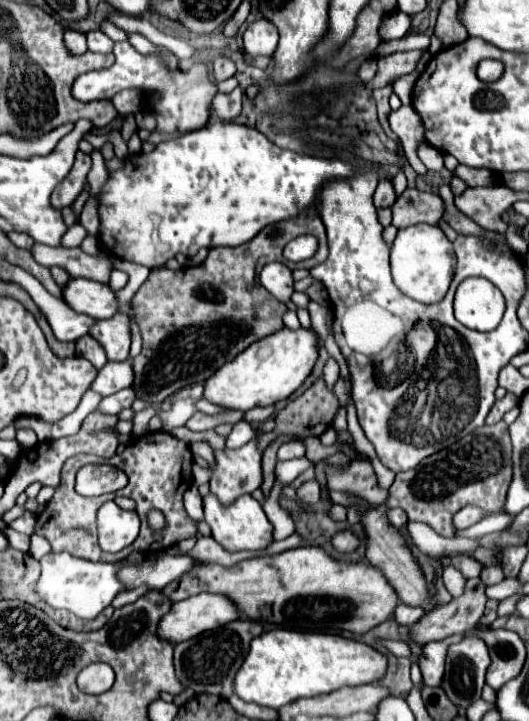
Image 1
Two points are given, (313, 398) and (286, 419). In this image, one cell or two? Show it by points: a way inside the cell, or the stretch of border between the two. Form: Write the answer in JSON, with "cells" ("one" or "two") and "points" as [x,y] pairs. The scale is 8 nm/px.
{"cells":"one","points":[[292,421]]}

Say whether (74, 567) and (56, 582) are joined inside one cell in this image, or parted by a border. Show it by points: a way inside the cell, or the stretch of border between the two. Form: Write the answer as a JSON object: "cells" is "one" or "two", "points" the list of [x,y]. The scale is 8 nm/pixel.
{"cells":"one","points":[[65,573]]}

